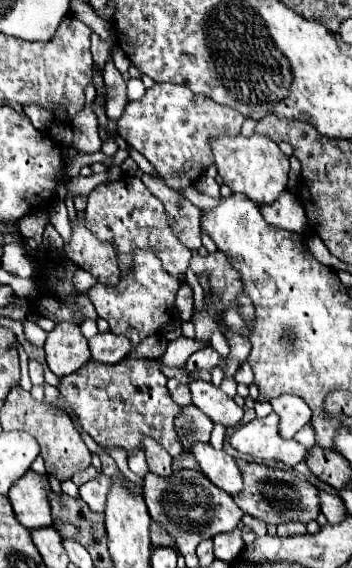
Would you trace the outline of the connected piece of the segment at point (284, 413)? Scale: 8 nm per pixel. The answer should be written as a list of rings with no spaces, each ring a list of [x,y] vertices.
[[[279,396],[271,400],[273,412],[279,414],[279,432],[283,438],[291,438],[299,428],[311,420],[311,408],[297,396]]]

